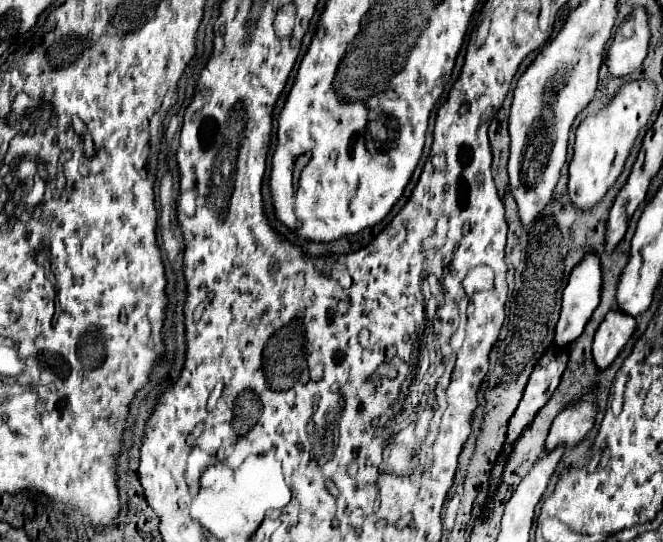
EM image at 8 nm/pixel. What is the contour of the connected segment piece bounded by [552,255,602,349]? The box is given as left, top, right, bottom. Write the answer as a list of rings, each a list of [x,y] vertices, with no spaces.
[[[586,255],[582,263],[578,263],[572,273],[570,273],[570,281],[564,289],[564,301],[562,301],[562,313],[560,313],[560,321],[556,325],[556,333],[554,333],[554,341],[552,345],[558,349],[566,349],[570,347],[584,331],[584,325],[588,323],[592,311],[598,307],[600,303],[600,283],[602,283],[602,273],[600,273],[600,261],[596,255]]]

